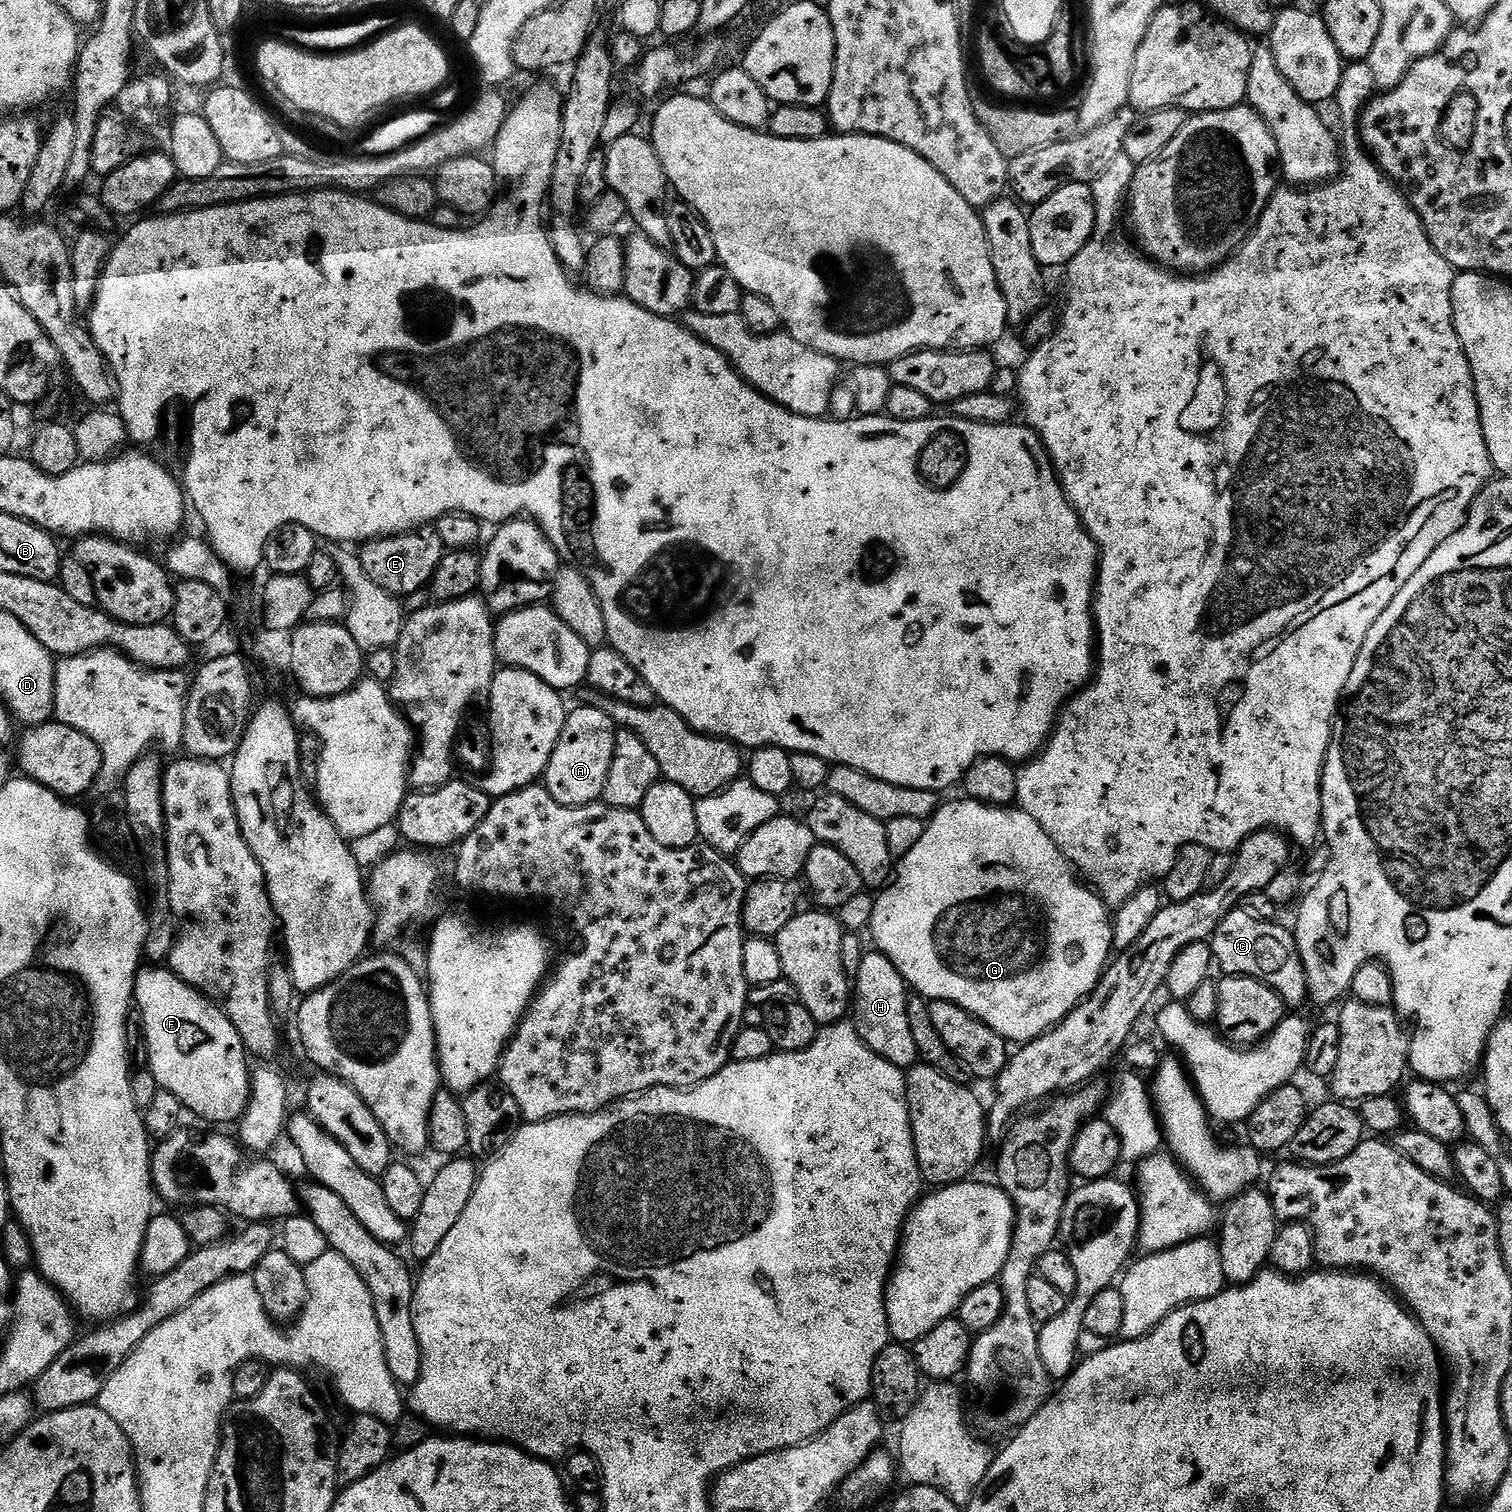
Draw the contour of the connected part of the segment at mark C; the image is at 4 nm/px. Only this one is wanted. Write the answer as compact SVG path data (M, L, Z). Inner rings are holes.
M1246 910L1226 914L1210 941L1212 955L1221 973L1230 976L1249 976L1270 986L1284 999L1289 1009L1300 1008L1309 1003L1308 979L1302 966L1296 937L1280 925L1280 922L1258 921Z

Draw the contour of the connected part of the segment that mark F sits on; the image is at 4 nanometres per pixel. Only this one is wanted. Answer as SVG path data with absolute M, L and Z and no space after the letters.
M144 966L136 973L135 1007L138 1019L143 1024L143 1031L148 1047L147 1071L154 1074L163 1091L174 1094L178 1102L189 1113L209 1120L209 1125L228 1124L239 1121L243 1116L248 1099L252 1097L252 1078L250 1075L250 1057L244 1050L244 1043L234 1030L234 1022L220 1008L219 1003L203 996L184 980L174 975L164 966Z

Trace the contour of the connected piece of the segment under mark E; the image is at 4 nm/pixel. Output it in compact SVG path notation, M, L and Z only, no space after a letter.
M434 526L416 528L412 532L403 532L397 536L383 536L377 540L369 540L359 549L362 570L366 570L366 578L374 582L386 594L397 598L412 596L431 585L434 570L438 570L438 562L442 562L446 549L442 542L442 534Z

